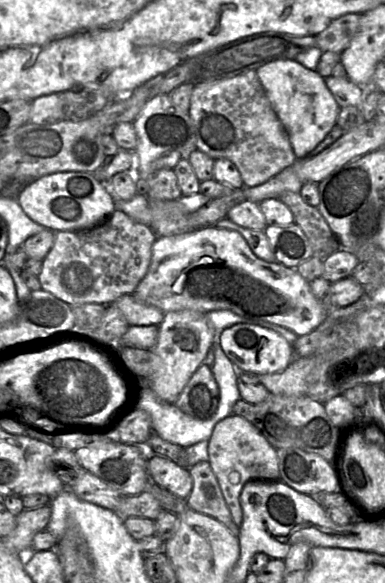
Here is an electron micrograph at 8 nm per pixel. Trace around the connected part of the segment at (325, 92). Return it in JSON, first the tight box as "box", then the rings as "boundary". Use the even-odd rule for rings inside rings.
{"box":[257,59,340,159],"boundary":[[[279,59],[264,64],[257,70],[258,78],[270,104],[283,124],[297,159],[305,158],[337,124],[340,106],[322,77],[316,70],[306,68],[294,59]]]}

